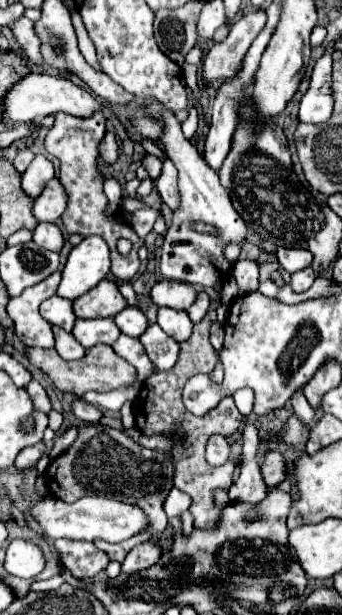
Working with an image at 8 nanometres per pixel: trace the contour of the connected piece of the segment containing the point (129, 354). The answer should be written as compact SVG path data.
M120 335L112 349L116 351L116 355L120 355L122 359L126 359L130 365L136 367L138 371L138 379L140 383L144 383L150 375L154 375L154 363L150 361L150 357L146 355L146 349L142 347L142 343L134 337L128 337L128 335Z

